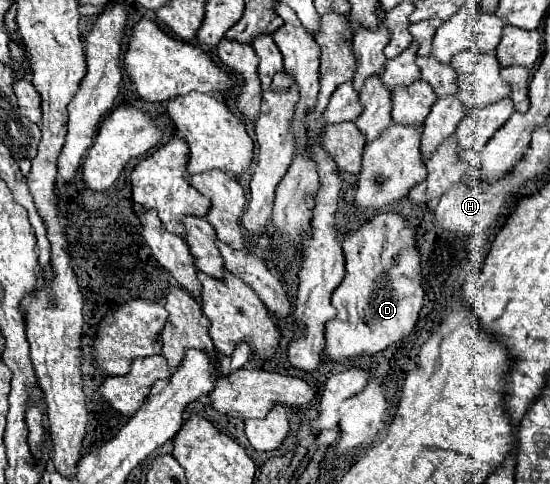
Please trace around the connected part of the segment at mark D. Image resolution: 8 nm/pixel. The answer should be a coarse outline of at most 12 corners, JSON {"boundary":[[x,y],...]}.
{"boundary":[[375,213],[343,239],[333,361],[379,353],[423,307],[417,231]]}

